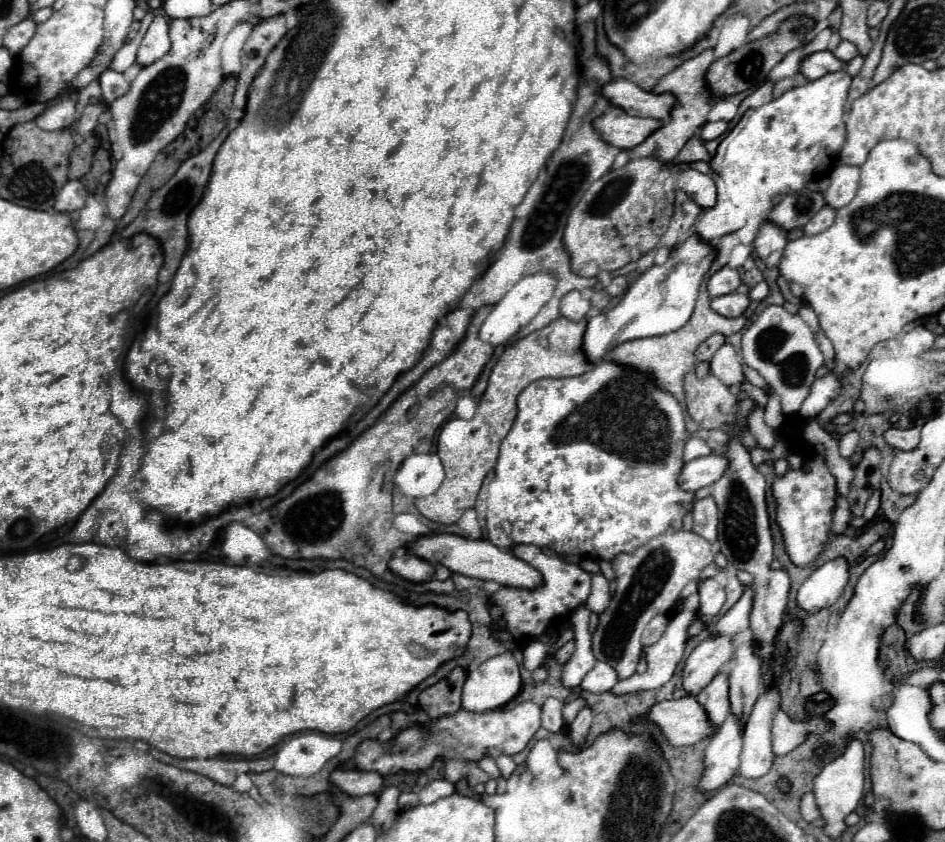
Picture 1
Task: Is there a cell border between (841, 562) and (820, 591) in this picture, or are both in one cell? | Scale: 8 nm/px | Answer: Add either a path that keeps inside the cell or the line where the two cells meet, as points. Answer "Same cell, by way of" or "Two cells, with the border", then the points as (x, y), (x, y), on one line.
Same cell, by way of (836, 578)

